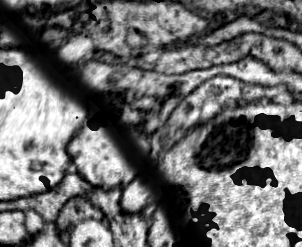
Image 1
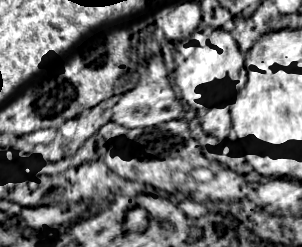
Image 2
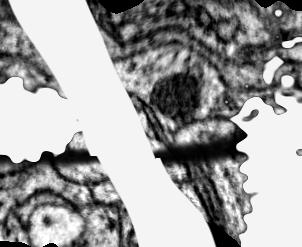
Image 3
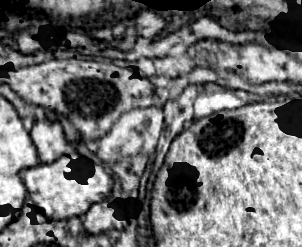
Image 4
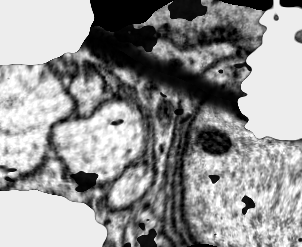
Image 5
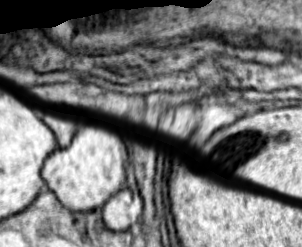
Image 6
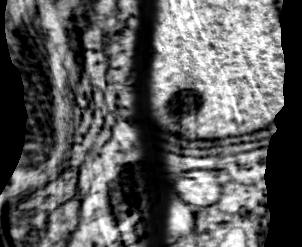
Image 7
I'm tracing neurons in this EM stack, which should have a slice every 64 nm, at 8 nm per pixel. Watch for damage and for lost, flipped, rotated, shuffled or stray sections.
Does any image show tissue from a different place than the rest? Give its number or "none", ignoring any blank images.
none

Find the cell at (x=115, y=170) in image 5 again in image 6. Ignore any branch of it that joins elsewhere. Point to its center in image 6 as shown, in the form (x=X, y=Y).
(x=91, y=172)

